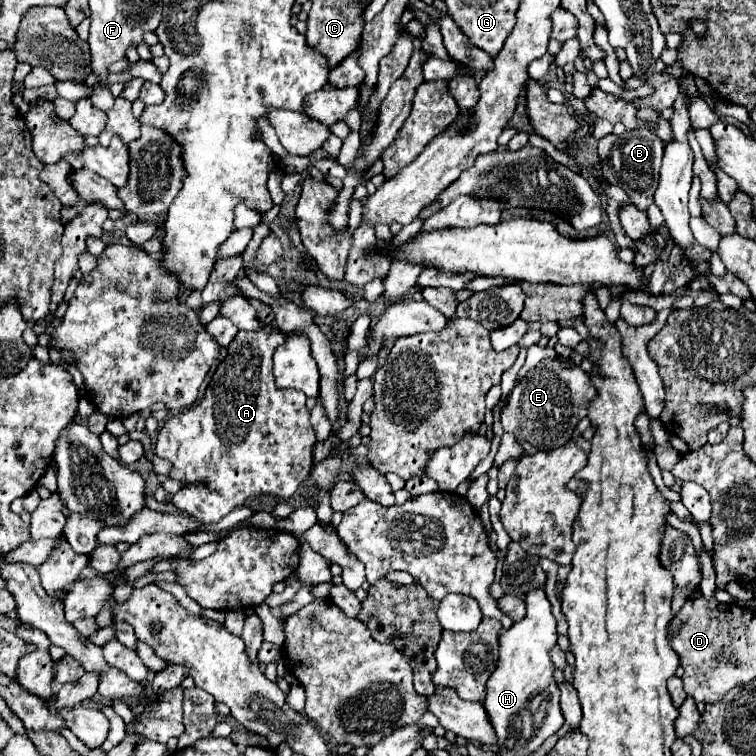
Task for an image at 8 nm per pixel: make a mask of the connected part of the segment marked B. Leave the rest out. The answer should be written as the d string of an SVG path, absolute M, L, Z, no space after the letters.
M648 128L628 130L622 136L608 134L598 140L598 158L602 166L602 176L610 184L620 186L638 210L646 210L654 202L656 184L660 180L662 152L664 152L664 142L656 134L648 132Z

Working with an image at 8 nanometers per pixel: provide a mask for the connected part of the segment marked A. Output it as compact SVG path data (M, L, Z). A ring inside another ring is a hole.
M276 328L272 332L238 332L228 346L228 356L216 368L204 398L184 412L168 416L158 432L156 454L172 464L168 476L182 484L172 496L172 502L202 524L216 524L234 508L264 494L288 500L310 476L316 436L310 424L310 412L306 410L306 396L304 392L276 388L272 376L272 356L284 340L286 336Z

